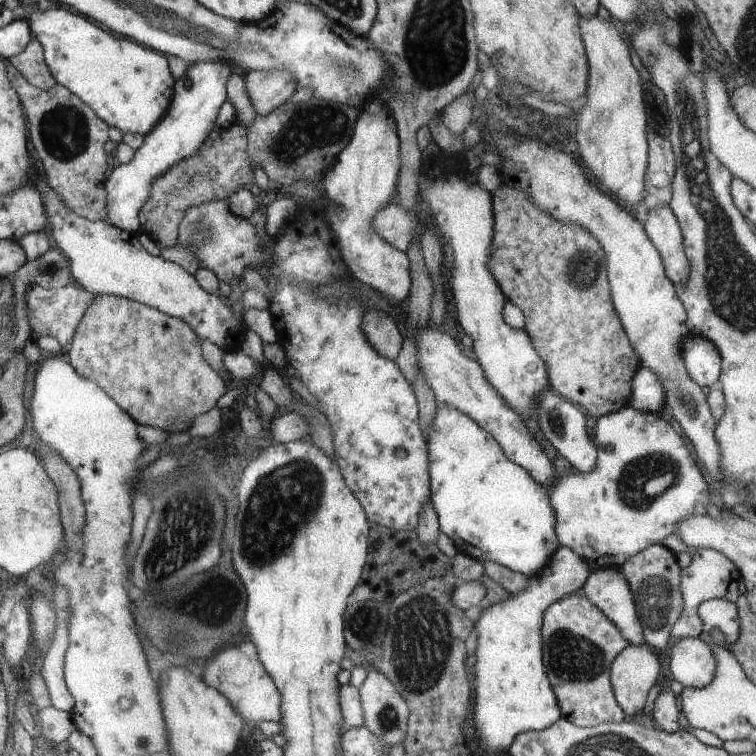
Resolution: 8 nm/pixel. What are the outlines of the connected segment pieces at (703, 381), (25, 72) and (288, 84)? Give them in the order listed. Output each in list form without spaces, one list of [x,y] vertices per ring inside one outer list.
[[[684,336],[680,356],[692,382],[700,388],[717,387],[721,372],[720,354],[712,342],[700,336]]]
[[[36,39],[29,42],[19,55],[9,58],[8,62],[38,90],[50,90],[57,85],[44,60],[43,47]]]
[[[276,68],[270,72],[251,71],[245,74],[245,78],[248,98],[260,116],[270,114],[274,108],[289,101],[298,86],[290,72]]]

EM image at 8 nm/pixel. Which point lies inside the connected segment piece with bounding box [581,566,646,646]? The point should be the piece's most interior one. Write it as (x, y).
(606, 587)

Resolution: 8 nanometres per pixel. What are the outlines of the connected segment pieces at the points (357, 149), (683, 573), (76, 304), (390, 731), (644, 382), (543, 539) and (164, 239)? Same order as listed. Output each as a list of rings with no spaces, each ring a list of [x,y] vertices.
[[[376,96],[376,100],[366,102],[366,106],[364,106],[364,110],[358,116],[358,122],[354,126],[352,140],[338,154],[334,168],[324,176],[324,190],[330,198],[330,202],[336,202],[338,206],[333,208],[332,212],[324,212],[322,218],[330,226],[332,234],[336,236],[344,264],[358,278],[359,283],[363,283],[366,287],[384,296],[390,296],[390,298],[403,302],[408,298],[412,285],[408,256],[389,244],[388,240],[382,238],[374,228],[374,220],[380,214],[380,210],[384,210],[390,206],[391,200],[398,198],[398,180],[400,180],[401,166],[400,140],[398,139],[395,119],[391,110],[384,106],[383,100]]]
[[[698,548],[690,553],[691,562],[686,569],[680,570],[680,590],[683,598],[683,608],[680,612],[680,618],[672,626],[671,639],[699,639],[704,626],[702,620],[698,616],[698,608],[705,601],[716,599],[726,600],[730,603],[736,603],[740,595],[734,588],[738,584],[742,584],[741,575],[736,566],[722,554],[716,550],[708,548]]]
[[[72,282],[58,289],[44,289],[37,285],[28,286],[25,292],[25,304],[28,308],[29,325],[33,336],[39,338],[46,335],[56,338],[62,347],[60,355],[64,357],[75,329],[84,316],[86,308],[92,304],[94,296],[93,293],[83,290],[80,286],[74,286]]]
[[[369,670],[364,683],[359,686],[359,694],[361,696],[362,716],[364,716],[363,726],[368,728],[368,732],[372,732],[385,749],[402,744],[407,736],[409,710],[392,682],[384,674],[380,674],[376,670],[372,670],[372,672]]]
[[[641,367],[632,380],[630,407],[660,414],[666,404],[666,394],[660,378],[650,368]]]
[[[448,401],[435,403],[436,416],[432,416],[432,428],[428,432],[427,454],[431,502],[438,516],[440,531],[453,541],[459,551],[483,564],[496,562],[512,572],[536,578],[560,548],[556,538],[556,512],[550,506],[548,490],[537,484],[524,468],[504,456],[496,440],[468,414],[452,408]]]
[[[239,122],[230,126],[228,129],[215,128],[208,134],[208,138],[204,140],[204,144],[200,146],[197,154],[180,160],[178,164],[174,164],[172,168],[168,168],[160,178],[154,180],[152,188],[150,188],[150,196],[146,200],[146,204],[142,206],[142,210],[138,212],[140,224],[146,228],[147,234],[155,240],[160,240],[161,248],[175,247],[178,242],[178,228],[180,222],[188,210],[204,204],[204,202],[216,202],[218,200],[228,201],[238,190],[243,187],[250,187],[255,181],[255,174],[248,164],[248,156],[246,156],[247,146],[247,130],[246,127]]]

